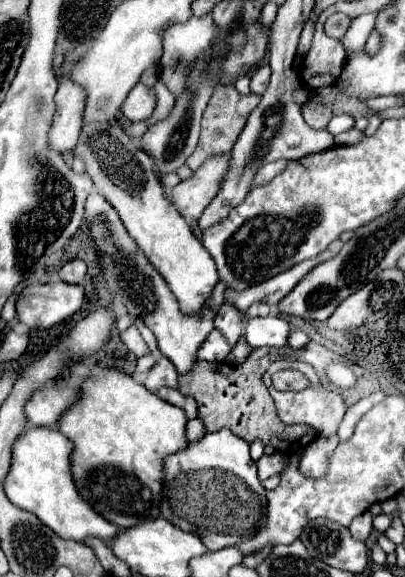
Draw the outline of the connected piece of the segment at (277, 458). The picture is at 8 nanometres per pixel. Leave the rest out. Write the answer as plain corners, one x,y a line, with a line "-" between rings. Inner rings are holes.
273,453
273,455
263,455
257,461
257,475
259,479
267,479
271,475
279,475
285,467
285,457
281,453

